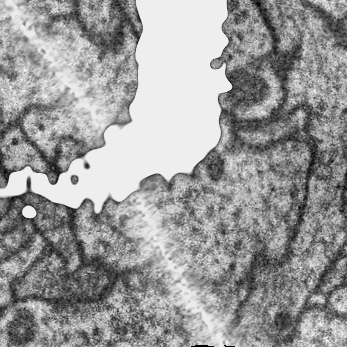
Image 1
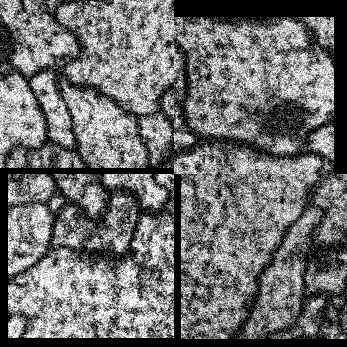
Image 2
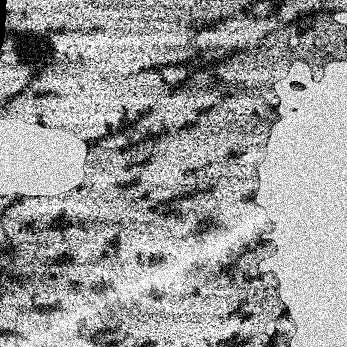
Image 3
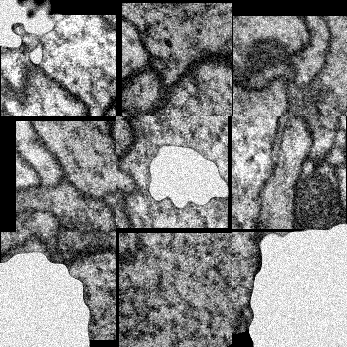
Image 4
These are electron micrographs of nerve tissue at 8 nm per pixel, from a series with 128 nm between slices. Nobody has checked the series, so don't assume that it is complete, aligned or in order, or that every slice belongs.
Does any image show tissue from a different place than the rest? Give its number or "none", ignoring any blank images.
3

